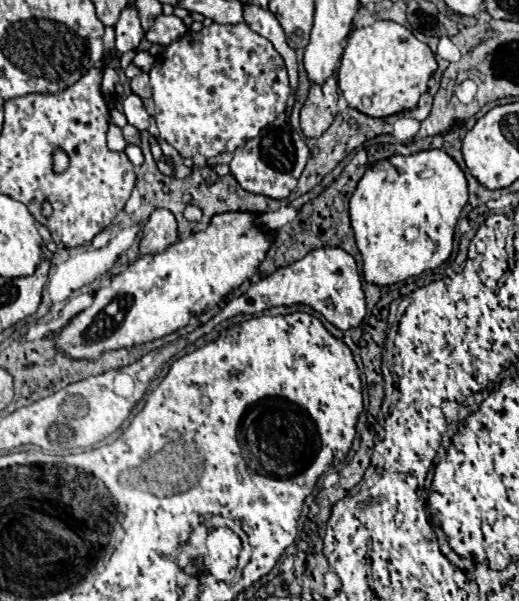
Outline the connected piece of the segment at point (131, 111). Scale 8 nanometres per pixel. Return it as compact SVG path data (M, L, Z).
M130 94L130 96L122 102L122 110L124 110L126 118L128 118L128 124L136 126L140 132L148 128L148 118L150 118L150 114L146 112L142 100L140 100L136 94Z

